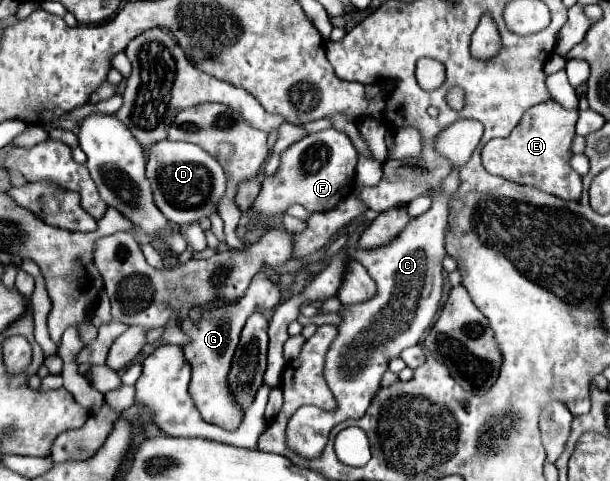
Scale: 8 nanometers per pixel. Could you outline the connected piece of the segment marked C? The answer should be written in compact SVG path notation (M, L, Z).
M453 170L447 178L443 178L441 182L441 192L433 198L431 208L413 218L407 226L407 230L403 230L403 234L399 234L399 238L395 238L395 242L381 246L379 250L367 250L361 252L355 246L347 246L347 252L361 262L367 272L371 274L371 278L377 282L377 296L369 302L363 304L355 304L355 306L347 306L347 312L343 312L343 322L337 326L339 336L335 338L335 342L331 344L329 352L327 352L327 360L325 360L325 380L331 388L331 392L337 398L337 410L319 410L313 406L303 406L299 408L289 422L289 434L287 434L287 442L289 446L299 452L305 458L315 458L321 454L323 446L327 444L329 432L333 426L337 426L339 422L347 420L347 418L361 418L375 394L375 390L381 386L381 376L387 370L387 364L391 358L397 358L401 354L401 350L415 346L421 336L427 332L427 328L433 324L439 306L441 306L441 298L443 298L443 258L445 258L445 230L447 230L447 218L449 218L449 196L459 188L459 172Z

